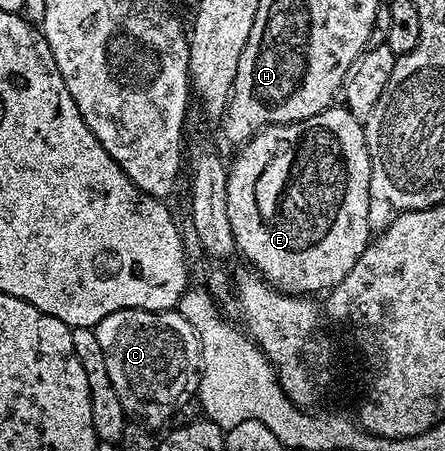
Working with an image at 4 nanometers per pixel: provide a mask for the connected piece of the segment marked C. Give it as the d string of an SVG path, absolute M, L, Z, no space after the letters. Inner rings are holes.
M128 308L115 314L107 314L93 329L99 346L103 346L103 358L107 358L107 375L119 402L123 402L126 417L148 426L150 429L164 429L172 421L173 415L182 406L188 405L189 399L198 395L201 386L201 343L187 318L180 316L176 310L152 312Z

